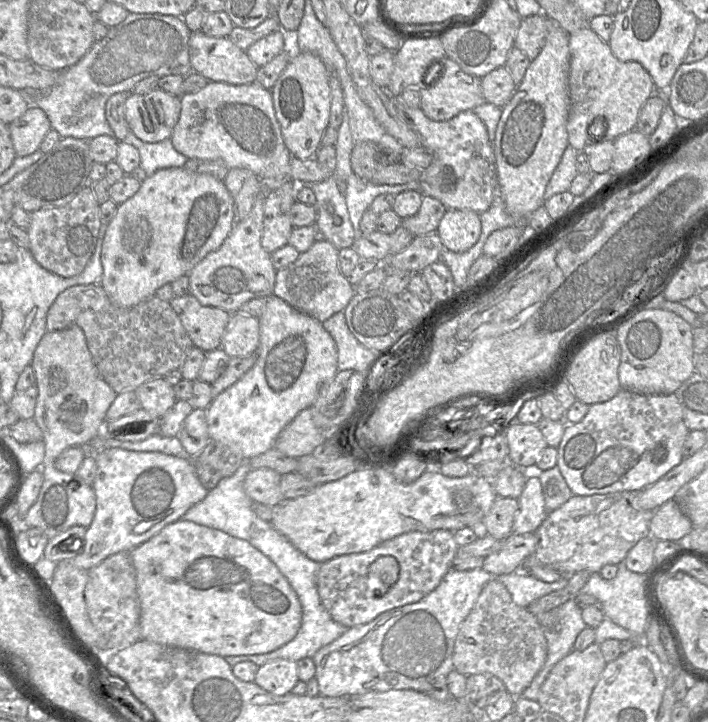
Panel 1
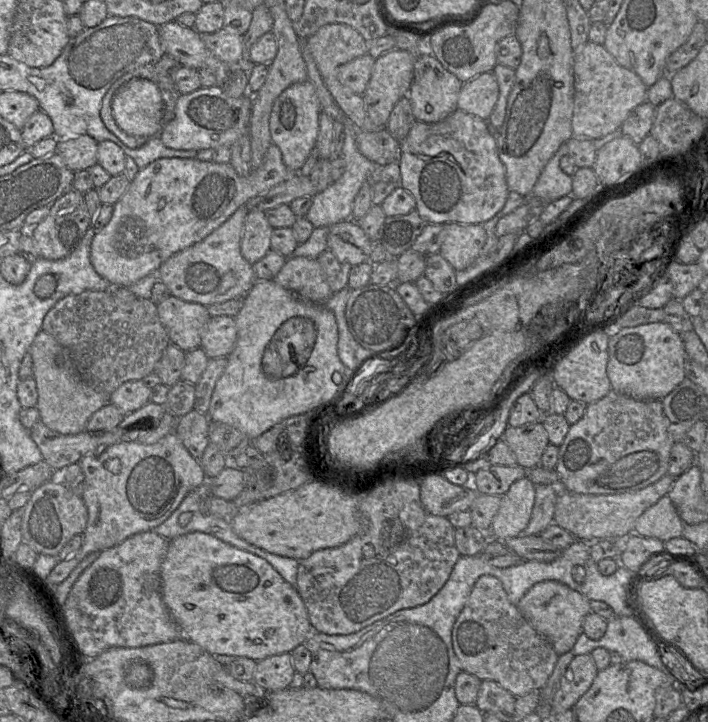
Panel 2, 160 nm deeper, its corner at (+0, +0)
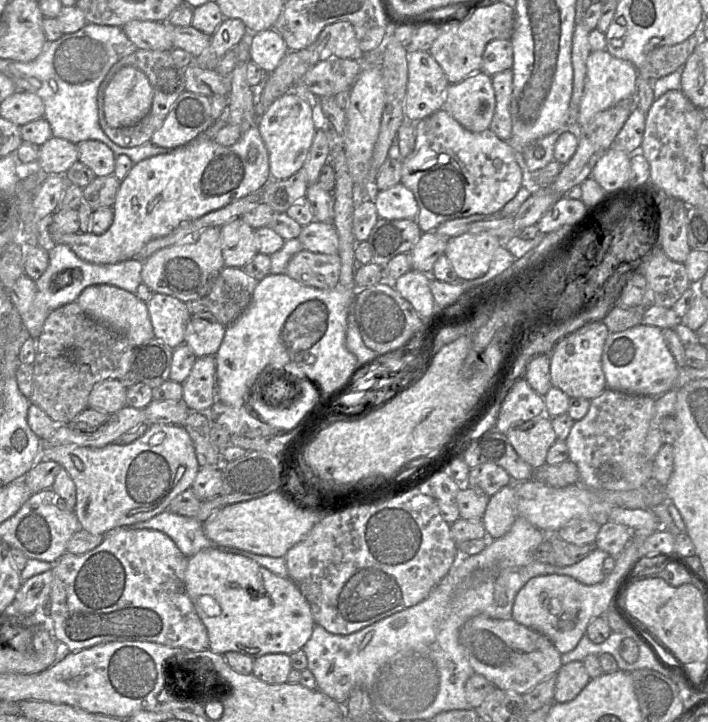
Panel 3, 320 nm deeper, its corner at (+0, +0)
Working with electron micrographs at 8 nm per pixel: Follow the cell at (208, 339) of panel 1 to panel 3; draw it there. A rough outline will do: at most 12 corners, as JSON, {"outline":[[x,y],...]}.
{"outline":[[154,293],[146,305],[155,338],[184,344],[186,304]]}

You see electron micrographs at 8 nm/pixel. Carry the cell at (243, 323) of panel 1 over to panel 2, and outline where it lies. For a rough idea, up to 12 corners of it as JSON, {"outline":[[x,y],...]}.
{"outline":[[210,317],[201,335],[209,359],[227,357],[237,340],[235,319]]}

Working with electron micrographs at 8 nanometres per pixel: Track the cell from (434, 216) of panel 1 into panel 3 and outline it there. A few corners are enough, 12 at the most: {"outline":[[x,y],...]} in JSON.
{"outline":[[379,217],[367,239],[384,268],[409,253],[422,233],[416,219]]}

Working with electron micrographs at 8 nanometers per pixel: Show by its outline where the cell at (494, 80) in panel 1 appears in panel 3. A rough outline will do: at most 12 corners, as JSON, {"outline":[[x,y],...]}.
{"outline":[[492,77],[448,86],[442,109],[465,129],[489,129]]}

